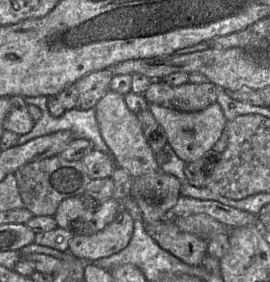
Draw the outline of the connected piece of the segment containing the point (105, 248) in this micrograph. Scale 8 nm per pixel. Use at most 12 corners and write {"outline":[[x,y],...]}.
{"outline":[[123,207],[92,235],[75,235],[68,251],[86,261],[118,253],[134,220]]}

